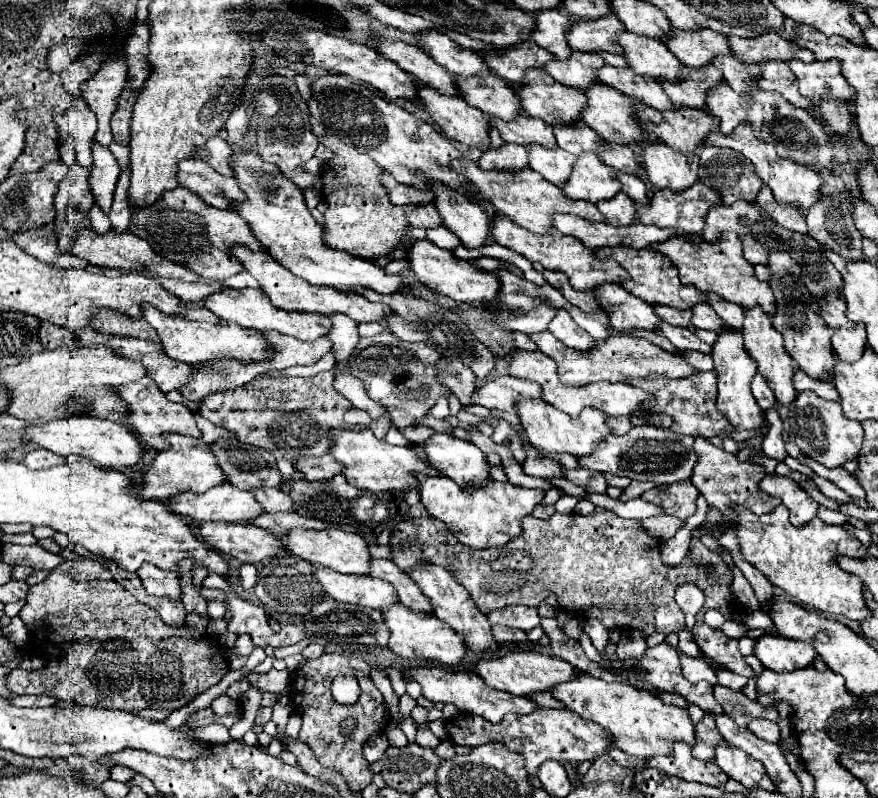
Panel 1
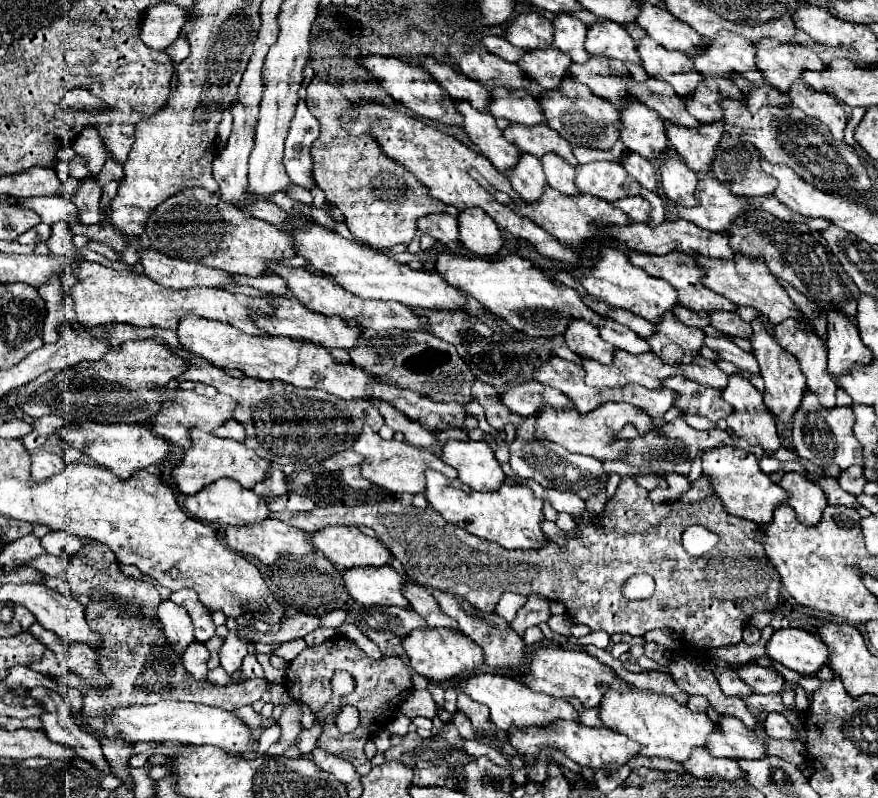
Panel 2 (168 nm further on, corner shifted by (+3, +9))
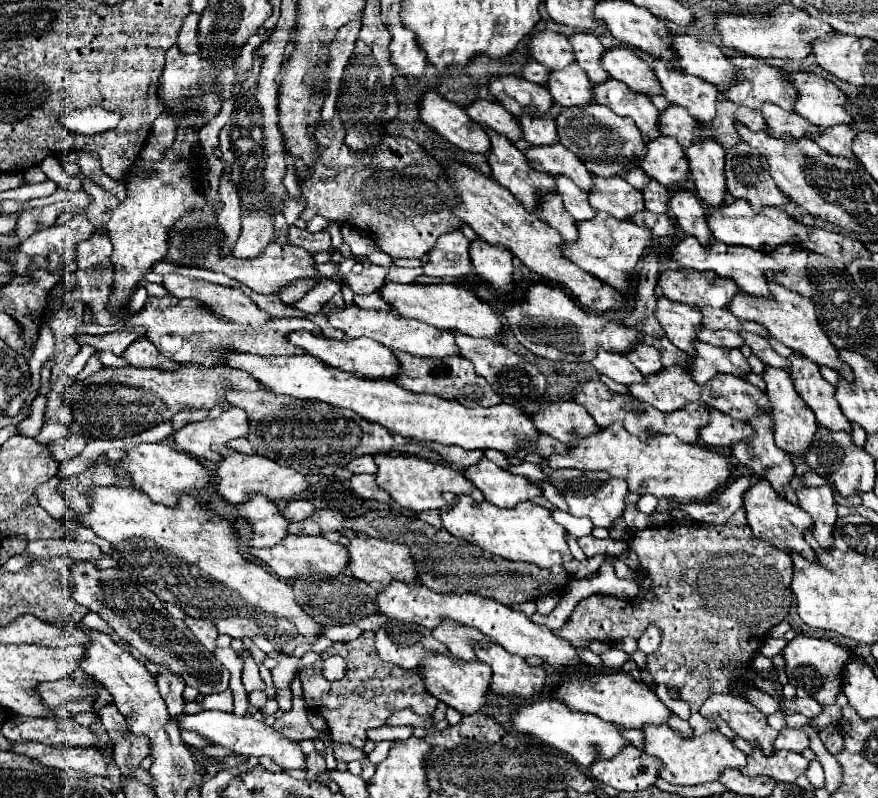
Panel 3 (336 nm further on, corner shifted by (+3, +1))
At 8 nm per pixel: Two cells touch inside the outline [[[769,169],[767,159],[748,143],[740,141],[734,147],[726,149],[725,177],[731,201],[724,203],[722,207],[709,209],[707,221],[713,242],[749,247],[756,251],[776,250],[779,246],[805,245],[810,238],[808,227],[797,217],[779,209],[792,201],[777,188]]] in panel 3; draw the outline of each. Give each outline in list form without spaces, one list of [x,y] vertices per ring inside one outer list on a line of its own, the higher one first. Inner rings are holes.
[[[740,141],[734,147],[729,147],[725,154],[728,196],[731,199],[745,199],[756,212],[761,212],[762,207],[785,207],[792,201],[777,188],[777,184],[771,178],[769,169],[767,159],[761,156],[759,150],[754,149],[748,143]]]
[[[731,199],[722,207],[709,209],[707,221],[713,242],[749,247],[756,251],[776,250],[779,246],[798,247],[805,245],[806,240],[810,238],[808,227],[797,217],[773,207],[762,207],[761,212],[756,212],[745,199]]]

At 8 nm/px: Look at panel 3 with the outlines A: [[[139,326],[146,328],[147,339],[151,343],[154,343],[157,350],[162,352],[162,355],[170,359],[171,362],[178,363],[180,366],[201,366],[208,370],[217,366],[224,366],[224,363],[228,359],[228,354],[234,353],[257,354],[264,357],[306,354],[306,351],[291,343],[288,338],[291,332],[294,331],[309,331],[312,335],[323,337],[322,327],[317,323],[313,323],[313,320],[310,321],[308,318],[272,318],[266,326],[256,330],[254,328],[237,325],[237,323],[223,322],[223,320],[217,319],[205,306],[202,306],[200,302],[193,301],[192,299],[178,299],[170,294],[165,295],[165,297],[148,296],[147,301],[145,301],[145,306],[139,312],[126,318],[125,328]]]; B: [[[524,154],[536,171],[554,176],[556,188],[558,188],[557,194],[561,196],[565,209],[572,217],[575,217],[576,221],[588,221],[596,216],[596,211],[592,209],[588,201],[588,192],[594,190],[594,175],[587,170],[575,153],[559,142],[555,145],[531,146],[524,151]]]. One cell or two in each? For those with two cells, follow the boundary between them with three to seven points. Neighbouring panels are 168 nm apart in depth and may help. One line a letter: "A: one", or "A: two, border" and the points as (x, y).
A: one
B: two, border (554, 176), (567, 176), (587, 192)

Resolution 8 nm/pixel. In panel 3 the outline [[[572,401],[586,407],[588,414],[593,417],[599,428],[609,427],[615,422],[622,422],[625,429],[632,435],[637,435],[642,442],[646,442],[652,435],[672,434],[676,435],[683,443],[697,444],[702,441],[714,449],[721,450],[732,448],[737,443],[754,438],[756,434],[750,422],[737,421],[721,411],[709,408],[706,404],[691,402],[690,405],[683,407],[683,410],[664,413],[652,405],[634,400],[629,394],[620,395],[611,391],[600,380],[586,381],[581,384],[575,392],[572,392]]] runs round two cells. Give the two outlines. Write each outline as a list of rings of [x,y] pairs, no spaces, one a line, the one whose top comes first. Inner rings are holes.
[[[600,380],[586,381],[581,384],[575,392],[572,392],[572,401],[586,407],[588,414],[593,417],[599,428],[609,427],[615,422],[622,422],[625,429],[632,435],[637,435],[642,442],[646,442],[652,435],[672,434],[676,435],[683,443],[697,444],[701,441],[700,430],[707,426],[710,418],[710,408],[706,404],[691,402],[690,405],[683,407],[683,410],[664,413],[652,405],[634,400],[629,394],[620,395],[611,391]]]
[[[710,408],[707,426],[700,430],[700,440],[714,449],[732,448],[749,438],[754,438],[755,429],[750,422],[744,423],[733,417]]]

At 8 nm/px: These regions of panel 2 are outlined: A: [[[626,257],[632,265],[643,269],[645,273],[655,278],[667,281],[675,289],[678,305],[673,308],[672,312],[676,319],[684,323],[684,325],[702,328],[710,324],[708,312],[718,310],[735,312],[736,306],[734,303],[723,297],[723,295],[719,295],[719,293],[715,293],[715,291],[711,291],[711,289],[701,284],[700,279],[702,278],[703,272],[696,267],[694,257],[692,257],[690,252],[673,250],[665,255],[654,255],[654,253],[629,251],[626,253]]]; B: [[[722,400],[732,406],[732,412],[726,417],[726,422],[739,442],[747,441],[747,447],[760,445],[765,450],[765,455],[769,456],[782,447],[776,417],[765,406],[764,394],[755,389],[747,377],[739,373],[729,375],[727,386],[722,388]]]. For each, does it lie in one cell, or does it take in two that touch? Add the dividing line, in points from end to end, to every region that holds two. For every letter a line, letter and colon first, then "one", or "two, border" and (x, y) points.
A: two, border (678, 305), (686, 306), (693, 310), (708, 311)
B: one

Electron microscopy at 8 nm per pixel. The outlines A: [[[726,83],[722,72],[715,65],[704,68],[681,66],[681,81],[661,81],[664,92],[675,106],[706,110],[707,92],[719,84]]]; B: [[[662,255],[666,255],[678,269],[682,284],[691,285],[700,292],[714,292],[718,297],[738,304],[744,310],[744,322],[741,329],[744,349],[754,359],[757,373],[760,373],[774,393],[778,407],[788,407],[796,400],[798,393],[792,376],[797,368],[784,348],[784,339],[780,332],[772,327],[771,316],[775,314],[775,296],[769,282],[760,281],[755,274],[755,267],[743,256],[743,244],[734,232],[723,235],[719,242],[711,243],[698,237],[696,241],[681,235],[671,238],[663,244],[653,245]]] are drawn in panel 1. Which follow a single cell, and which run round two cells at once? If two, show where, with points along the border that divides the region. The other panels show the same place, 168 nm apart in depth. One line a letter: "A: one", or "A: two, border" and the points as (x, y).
A: one
B: two, border (742, 308), (758, 305), (770, 317)

